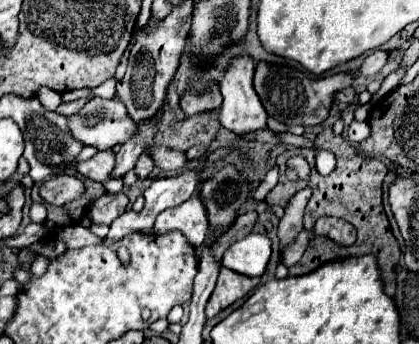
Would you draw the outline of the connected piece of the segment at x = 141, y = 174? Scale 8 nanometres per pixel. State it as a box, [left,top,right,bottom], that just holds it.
[135,153,153,179]

